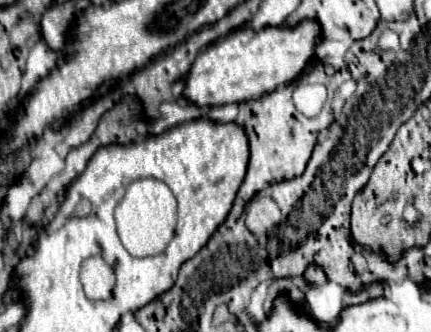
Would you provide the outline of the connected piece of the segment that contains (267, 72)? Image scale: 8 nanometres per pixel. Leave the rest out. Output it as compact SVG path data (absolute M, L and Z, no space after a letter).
M306 19L306 21L302 21L300 25L294 25L294 27L290 27L290 25L280 25L280 27L262 27L262 29L258 29L258 31L254 31L254 29L238 29L236 35L230 33L226 39L216 41L216 43L212 43L212 45L208 45L206 51L198 53L196 61L192 63L190 73L188 73L186 79L184 79L184 81L186 81L184 95L186 95L190 101L198 103L198 105L226 105L226 103L240 103L240 101L248 101L248 99L252 99L252 97L260 97L262 93L270 93L270 91L274 91L276 87L280 87L280 85L288 85L288 83L296 81L298 77L302 77L304 67L314 59L314 53L316 53L316 47L320 45L320 41L322 41L322 27L320 27L318 21L314 21L314 19Z

